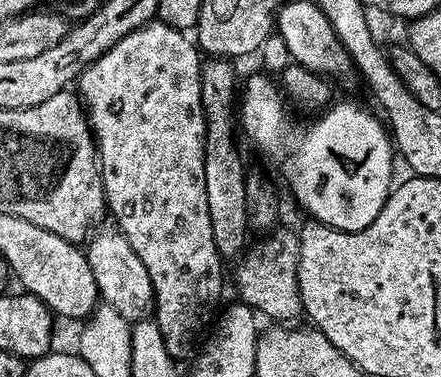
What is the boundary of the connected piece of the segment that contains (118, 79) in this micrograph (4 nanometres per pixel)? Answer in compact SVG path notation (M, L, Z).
M158 19L151 21L148 25L142 25L140 29L129 35L125 35L125 39L121 39L113 47L109 47L109 51L105 51L105 55L101 55L90 67L82 70L77 78L77 86L79 85L77 93L85 106L87 120L91 122L91 131L95 135L95 144L99 155L99 170L103 172L103 196L106 206L109 208L110 216L111 213L115 216L116 223L114 222L114 224L117 226L118 232L123 234L129 247L137 255L137 259L141 259L141 263L145 263L145 271L149 271L149 281L153 283L153 295L155 296L153 320L161 331L165 350L174 359L187 356L190 358L196 352L205 330L212 324L213 318L220 308L219 296L223 293L223 265L225 265L225 261L224 258L220 257L217 243L213 239L213 223L209 223L209 199L205 195L207 120L203 114L203 100L201 99L202 78L201 53L196 42L184 30L169 27L164 21Z

